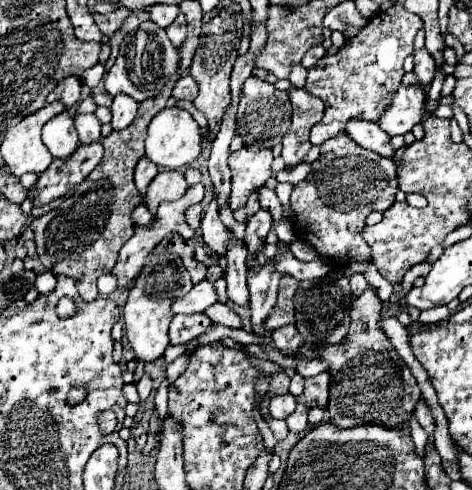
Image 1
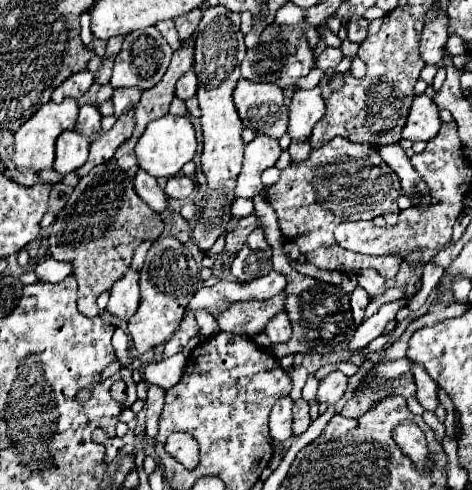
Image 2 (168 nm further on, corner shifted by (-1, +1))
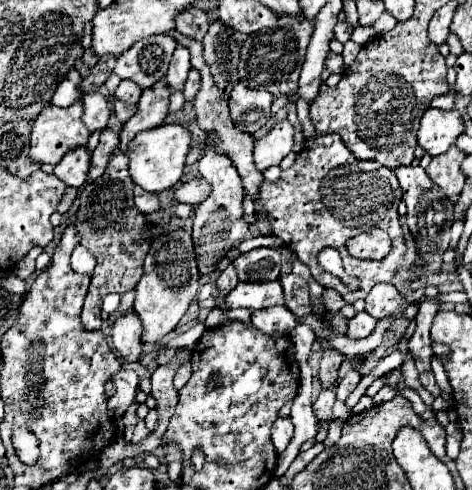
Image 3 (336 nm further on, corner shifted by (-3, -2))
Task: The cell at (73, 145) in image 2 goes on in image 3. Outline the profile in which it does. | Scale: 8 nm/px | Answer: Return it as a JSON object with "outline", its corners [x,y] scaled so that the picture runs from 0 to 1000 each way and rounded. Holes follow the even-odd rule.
{"outline":[[[161,298],[136,314],[136,322],[114,339],[114,355],[140,376],[157,384],[174,384],[186,359],[191,310],[182,298]]]}

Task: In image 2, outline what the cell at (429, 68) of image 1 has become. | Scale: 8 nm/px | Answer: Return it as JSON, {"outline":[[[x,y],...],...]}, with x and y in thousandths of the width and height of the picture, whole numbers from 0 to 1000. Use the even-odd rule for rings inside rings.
{"outline":[[[928,18],[924,35],[911,47],[903,47],[894,63],[890,112],[903,124],[903,133],[924,133],[936,124],[945,80],[949,80],[949,31]]]}

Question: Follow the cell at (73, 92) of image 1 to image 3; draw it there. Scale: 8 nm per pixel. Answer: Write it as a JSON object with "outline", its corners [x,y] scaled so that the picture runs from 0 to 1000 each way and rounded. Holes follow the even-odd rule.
{"outline":[[[148,143],[148,151],[127,167],[123,184],[114,188],[110,212],[114,216],[148,216],[161,204],[169,204],[178,196],[169,171],[174,171],[174,155],[161,143]]]}

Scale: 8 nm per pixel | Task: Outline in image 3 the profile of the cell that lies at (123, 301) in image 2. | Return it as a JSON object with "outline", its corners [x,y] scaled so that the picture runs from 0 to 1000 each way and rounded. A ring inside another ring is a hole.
{"outline":[[[275,629],[263,641],[254,641],[237,661],[233,661],[233,690],[246,710],[246,718],[267,731],[267,735],[292,735],[301,718],[301,653],[292,641]]]}

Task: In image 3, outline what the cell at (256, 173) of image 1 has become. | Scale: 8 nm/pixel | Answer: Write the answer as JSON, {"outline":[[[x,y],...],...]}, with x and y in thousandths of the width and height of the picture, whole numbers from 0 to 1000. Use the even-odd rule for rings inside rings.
{"outline":[[[593,245],[559,282],[538,290],[538,331],[551,351],[593,335],[593,327],[619,306],[619,273],[619,253],[610,245]]]}

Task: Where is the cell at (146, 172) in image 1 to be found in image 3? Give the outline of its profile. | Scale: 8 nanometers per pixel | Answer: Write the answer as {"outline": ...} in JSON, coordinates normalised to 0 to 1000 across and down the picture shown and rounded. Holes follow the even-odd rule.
{"outline":[[[297,380],[284,384],[284,412],[301,437],[322,437],[339,429],[339,404],[326,392],[309,392]]]}

